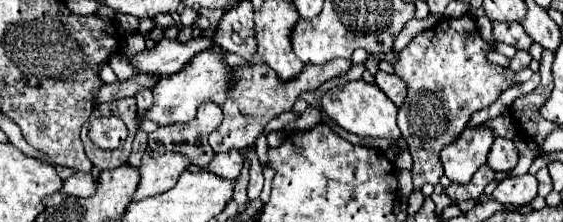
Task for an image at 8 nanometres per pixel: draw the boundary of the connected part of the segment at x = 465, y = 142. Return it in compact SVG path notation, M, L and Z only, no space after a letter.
M475 125L471 129L463 129L463 133L441 151L441 161L445 175L451 181L467 183L473 173L487 161L487 153L493 145L495 133L491 127Z

